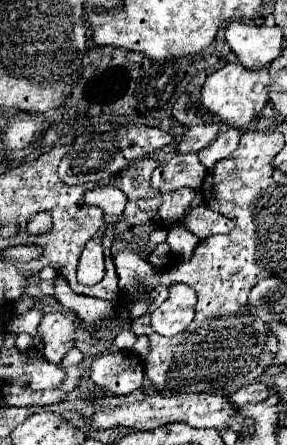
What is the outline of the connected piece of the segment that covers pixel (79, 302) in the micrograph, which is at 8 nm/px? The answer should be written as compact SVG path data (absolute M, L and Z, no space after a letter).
M62 277L54 279L54 299L58 305L62 305L66 311L76 313L86 327L104 321L114 315L114 301L104 301L104 299L94 299L94 297L84 297L72 293L68 283Z

